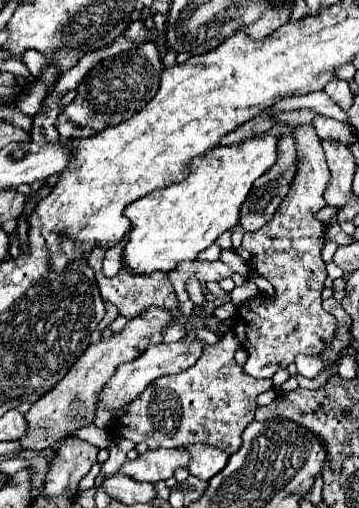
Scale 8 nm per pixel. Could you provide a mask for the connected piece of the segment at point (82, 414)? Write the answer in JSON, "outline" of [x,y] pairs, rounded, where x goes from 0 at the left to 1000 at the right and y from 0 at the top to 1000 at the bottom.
{"outline":[[[421,604],[409,616],[365,628],[348,640],[348,648],[337,656],[309,659],[304,671],[276,671],[270,679],[248,679],[242,691],[192,726],[192,738],[181,738],[181,746],[170,746],[170,754],[159,754],[148,770],[125,774],[103,793],[92,793],[92,801],[70,813],[81,844],[75,844],[75,856],[58,860],[64,884],[103,884],[103,888],[131,884],[153,868],[170,868],[175,860],[209,852],[214,844],[248,841],[265,833],[270,778],[298,750],[320,738],[326,722],[337,715],[382,707],[382,699],[393,699],[393,691],[404,691],[404,683],[415,683],[421,675],[437,679],[454,671],[448,652],[460,636],[471,632],[471,616],[432,612],[432,608],[443,604]]]}

